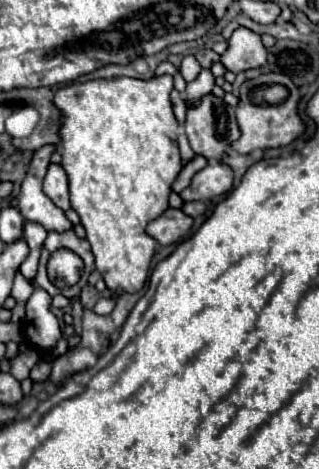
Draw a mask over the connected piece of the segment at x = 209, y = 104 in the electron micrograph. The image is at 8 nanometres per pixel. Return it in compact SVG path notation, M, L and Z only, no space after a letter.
M213 93L203 95L199 105L187 107L183 125L191 149L207 159L221 159L229 143L241 135L235 109Z

